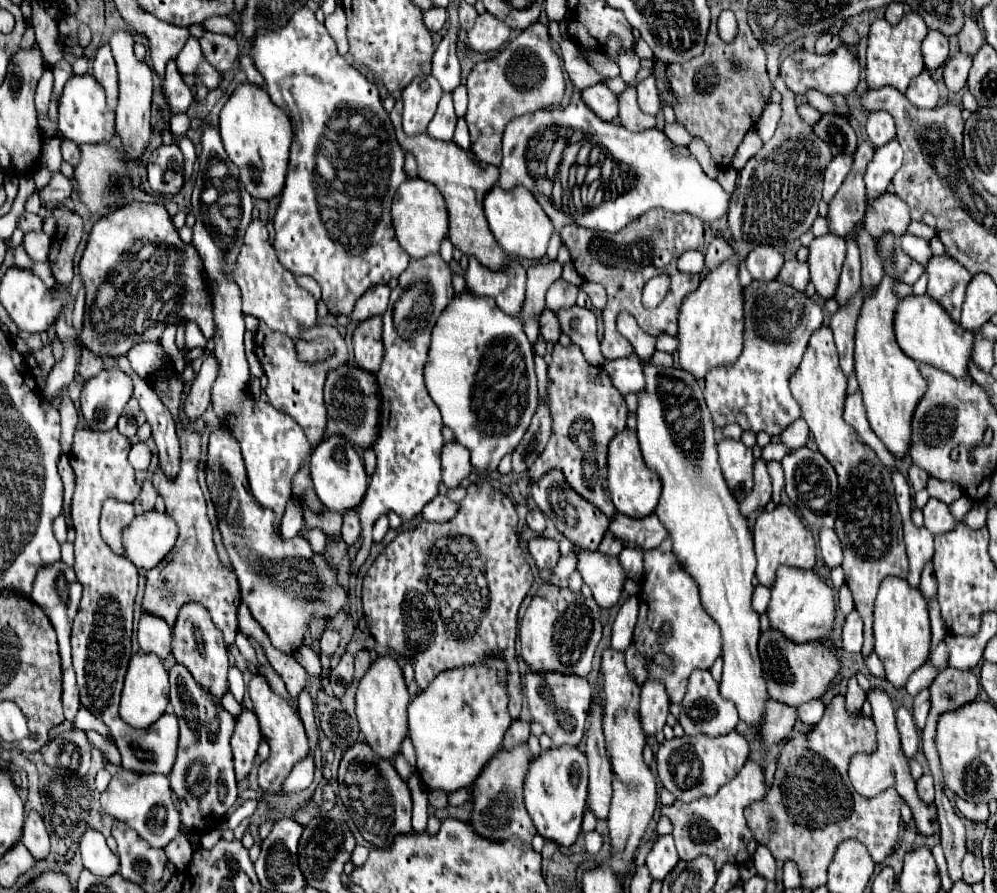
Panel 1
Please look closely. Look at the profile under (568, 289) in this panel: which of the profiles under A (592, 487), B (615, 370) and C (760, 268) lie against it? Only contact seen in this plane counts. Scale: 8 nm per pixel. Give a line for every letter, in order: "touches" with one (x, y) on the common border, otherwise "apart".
A: apart
B: apart
C: apart

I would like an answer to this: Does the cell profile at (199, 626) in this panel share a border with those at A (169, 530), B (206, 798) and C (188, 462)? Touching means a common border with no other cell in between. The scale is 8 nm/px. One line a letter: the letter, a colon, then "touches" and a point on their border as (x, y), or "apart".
A: apart
B: touches (197, 683)
C: touches (209, 616)

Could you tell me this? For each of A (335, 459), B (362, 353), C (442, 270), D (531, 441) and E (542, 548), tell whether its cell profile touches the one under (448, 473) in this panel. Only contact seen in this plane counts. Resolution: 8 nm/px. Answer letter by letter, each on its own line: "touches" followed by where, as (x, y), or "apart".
A: apart
B: apart
C: touches (440, 462)
D: apart
E: apart

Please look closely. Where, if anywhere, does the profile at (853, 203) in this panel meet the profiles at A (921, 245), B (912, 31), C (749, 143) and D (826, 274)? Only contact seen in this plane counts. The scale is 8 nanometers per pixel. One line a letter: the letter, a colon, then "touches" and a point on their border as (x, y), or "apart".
A: apart
B: apart
C: apart
D: touches (835, 233)

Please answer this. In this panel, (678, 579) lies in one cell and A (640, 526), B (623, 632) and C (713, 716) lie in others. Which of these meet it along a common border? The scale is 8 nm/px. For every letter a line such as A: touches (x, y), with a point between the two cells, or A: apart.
A: touches (657, 545)
B: touches (636, 619)
C: touches (685, 689)

